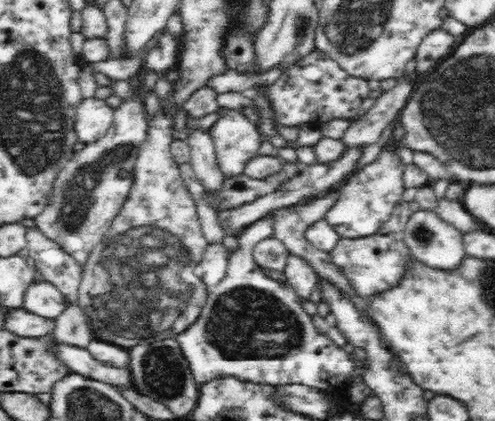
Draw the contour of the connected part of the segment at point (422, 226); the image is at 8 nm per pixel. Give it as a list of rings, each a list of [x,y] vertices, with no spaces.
[[[419,208],[408,217],[405,228],[405,241],[413,257],[428,268],[454,272],[458,270],[467,254],[463,243],[463,233],[442,220],[434,210]]]

